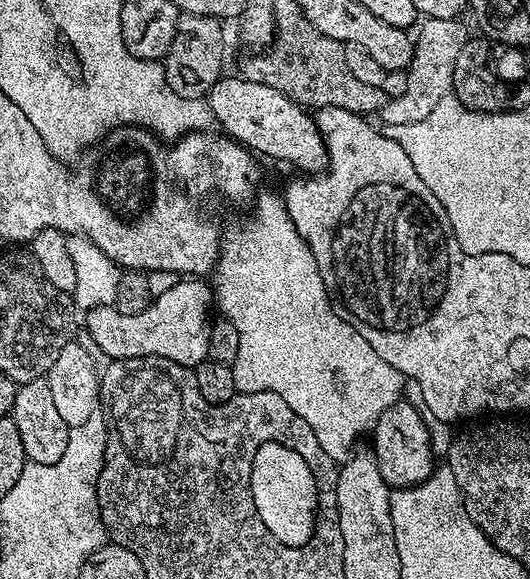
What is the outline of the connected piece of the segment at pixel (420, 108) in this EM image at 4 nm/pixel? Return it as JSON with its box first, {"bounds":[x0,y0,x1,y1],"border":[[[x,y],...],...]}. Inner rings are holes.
{"bounds":[379,18,471,129],"border":[[[425,18],[420,21],[415,32],[416,47],[407,69],[407,90],[399,94],[399,98],[386,99],[379,113],[382,125],[387,124],[393,129],[407,126],[408,123],[420,122],[435,109],[439,98],[452,93],[455,62],[459,58],[459,50],[463,50],[465,43],[471,39],[471,32],[468,32],[461,23],[460,19],[443,18]]]}

